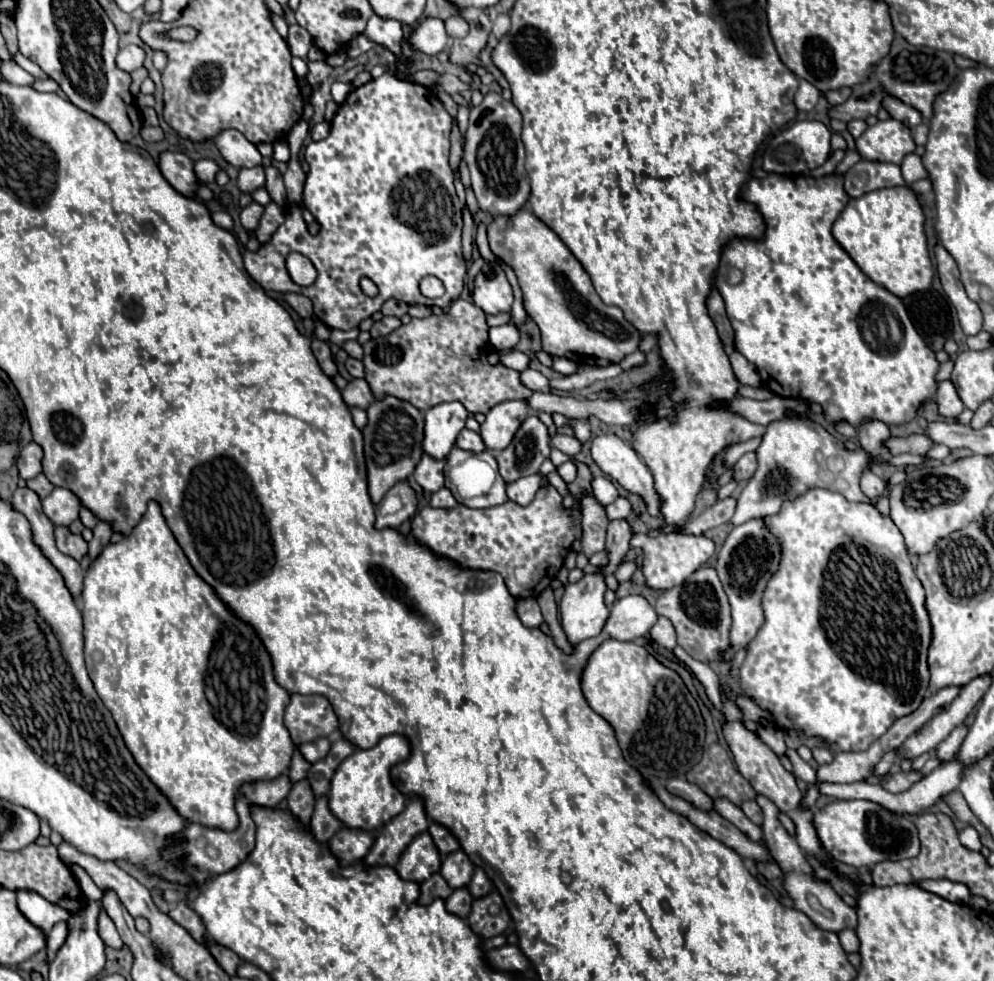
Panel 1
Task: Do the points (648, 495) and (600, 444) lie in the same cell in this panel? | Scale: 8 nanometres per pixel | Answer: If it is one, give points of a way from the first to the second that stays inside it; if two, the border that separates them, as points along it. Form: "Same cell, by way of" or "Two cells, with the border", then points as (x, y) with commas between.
Same cell, by way of (647, 485), (633, 462)

